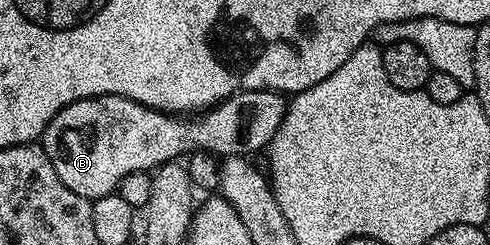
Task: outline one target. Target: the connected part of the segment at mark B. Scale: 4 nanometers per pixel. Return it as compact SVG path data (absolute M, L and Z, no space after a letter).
M240 90L197 116L179 116L154 110L124 96L97 94L94 98L81 98L65 106L42 133L40 145L45 148L48 160L52 160L56 176L60 176L60 180L64 180L72 192L93 200L115 193L124 176L153 171L166 162L181 159L181 154L194 156L205 152L210 156L218 154L222 158L241 158L255 156L261 150L263 153L276 136L286 115L287 105L287 95L279 94L276 90Z

